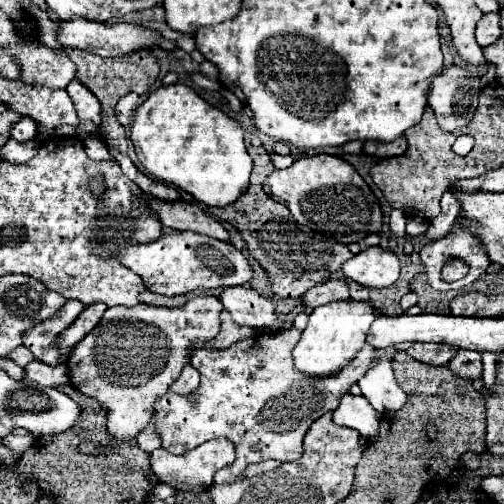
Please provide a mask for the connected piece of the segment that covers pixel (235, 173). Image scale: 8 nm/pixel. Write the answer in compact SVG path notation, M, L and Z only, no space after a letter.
M182 83L160 87L148 95L136 109L130 139L150 175L190 193L208 207L226 207L248 189L252 161L244 145L244 129Z

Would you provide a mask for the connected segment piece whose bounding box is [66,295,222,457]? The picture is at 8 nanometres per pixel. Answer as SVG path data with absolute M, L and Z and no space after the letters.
M206 295L206 297L194 297L190 299L184 307L170 309L170 307L152 307L152 305L136 305L136 307L108 307L100 323L74 347L72 355L68 357L66 365L70 369L72 385L98 399L106 411L110 411L110 427L108 433L112 437L112 443L104 447L98 445L78 445L80 453L84 455L102 455L106 451L112 451L124 441L136 439L138 433L150 423L152 413L154 413L154 403L160 399L162 393L168 391L168 387L174 383L178 373L186 365L186 349L192 343L192 329L196 329L196 337L200 339L212 339L220 331L220 313L222 313L222 303L218 297Z

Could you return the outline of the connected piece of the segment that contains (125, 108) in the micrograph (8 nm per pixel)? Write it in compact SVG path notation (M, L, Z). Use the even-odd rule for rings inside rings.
M128 93L128 95L124 95L124 97L118 101L118 105L116 105L116 119L118 119L122 125L130 125L130 117L132 117L136 105L138 105L138 99L140 99L138 93Z

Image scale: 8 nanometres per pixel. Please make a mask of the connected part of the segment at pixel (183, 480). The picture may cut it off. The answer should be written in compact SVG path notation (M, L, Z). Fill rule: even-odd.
M214 439L170 459L170 465L156 465L156 475L177 491L197 493L208 489L214 473L234 459L234 445L228 439Z

